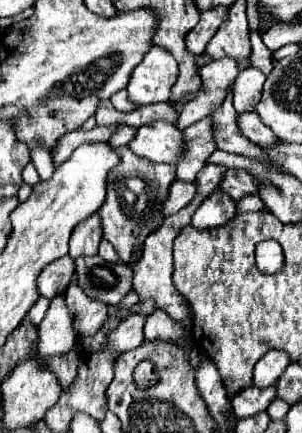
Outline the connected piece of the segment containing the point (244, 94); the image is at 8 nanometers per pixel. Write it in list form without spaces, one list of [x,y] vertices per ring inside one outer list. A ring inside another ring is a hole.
[[[248,67],[242,69],[240,75],[234,81],[234,107],[238,111],[250,111],[250,105],[254,105],[258,93],[262,91],[262,85],[266,81],[266,75],[260,69]]]

